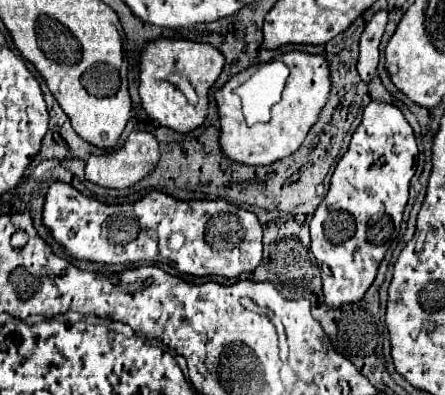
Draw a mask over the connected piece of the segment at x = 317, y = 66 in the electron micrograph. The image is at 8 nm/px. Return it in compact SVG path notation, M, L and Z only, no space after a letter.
M285 52L283 54L285 64L291 68L291 76L287 78L287 88L283 90L281 102L271 108L271 120L267 124L253 124L249 126L243 120L243 111L239 96L233 94L233 90L239 86L239 80L243 76L233 76L227 86L215 92L215 100L219 106L219 124L221 124L221 148L223 154L229 156L235 162L251 164L251 166L265 166L275 160L281 160L293 152L299 150L303 144L309 128L317 122L323 106L329 100L331 92L331 74L329 74L329 62L325 56L307 54L307 52Z

